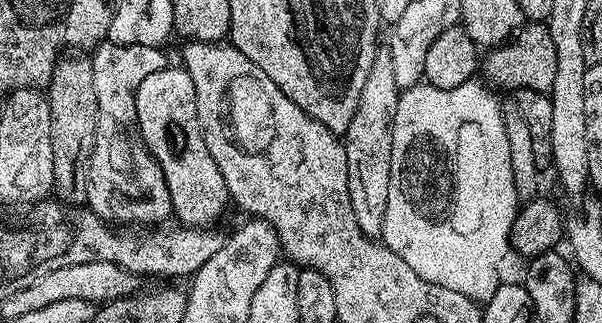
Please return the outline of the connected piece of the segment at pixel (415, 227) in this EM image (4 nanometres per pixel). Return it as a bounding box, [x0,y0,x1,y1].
[380,80,519,304]

